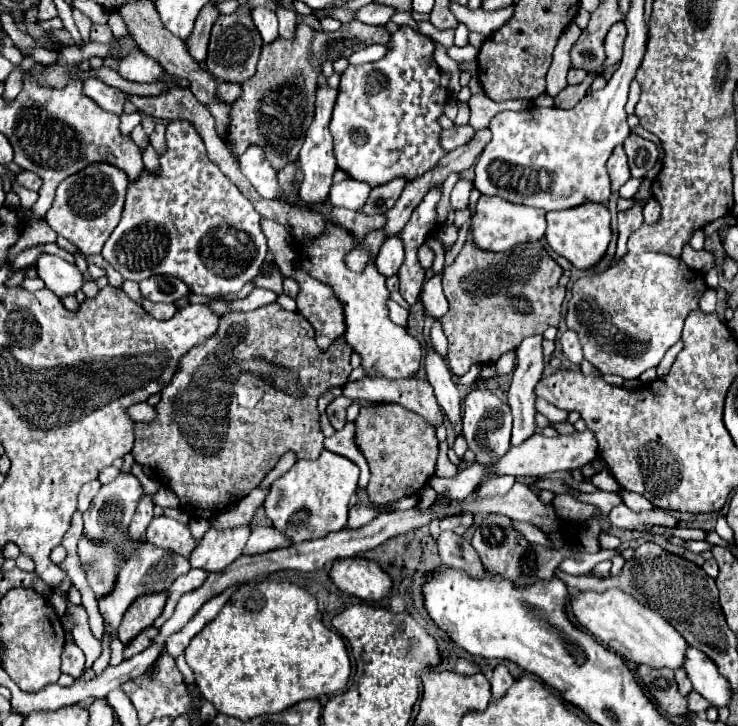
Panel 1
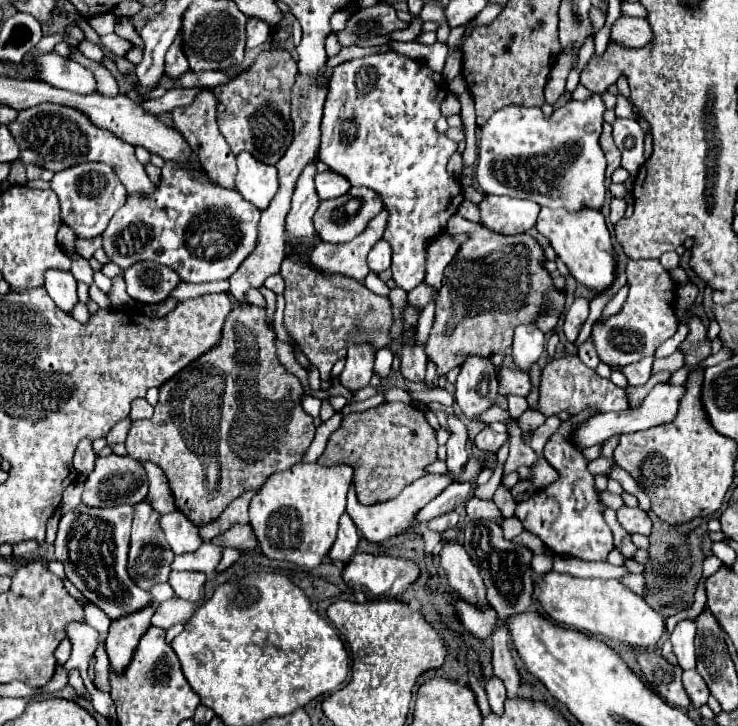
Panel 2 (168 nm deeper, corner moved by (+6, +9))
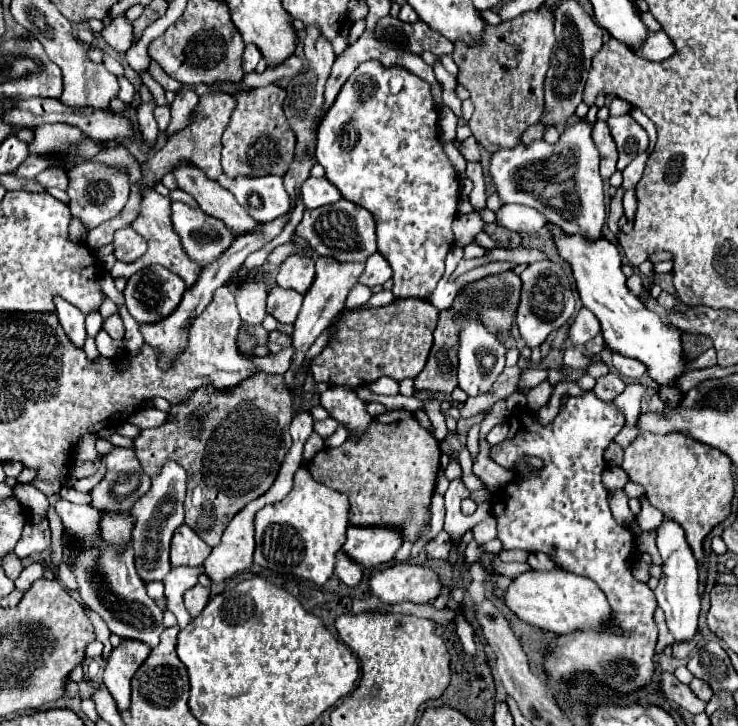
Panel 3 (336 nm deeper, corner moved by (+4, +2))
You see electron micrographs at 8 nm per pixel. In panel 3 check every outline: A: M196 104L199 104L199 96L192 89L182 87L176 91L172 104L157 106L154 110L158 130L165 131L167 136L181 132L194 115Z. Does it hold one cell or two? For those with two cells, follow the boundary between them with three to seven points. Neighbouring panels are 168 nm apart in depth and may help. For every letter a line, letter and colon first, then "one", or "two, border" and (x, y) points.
A: two, border (170, 104), (171, 119), (164, 130)

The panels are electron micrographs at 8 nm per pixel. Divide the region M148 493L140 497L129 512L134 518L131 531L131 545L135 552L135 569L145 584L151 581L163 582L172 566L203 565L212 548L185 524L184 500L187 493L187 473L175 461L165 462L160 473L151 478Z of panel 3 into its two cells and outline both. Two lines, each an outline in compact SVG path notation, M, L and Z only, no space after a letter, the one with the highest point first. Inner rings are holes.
M175 461L165 462L160 473L155 474L151 480L152 486L149 486L148 493L140 497L129 512L134 518L130 543L135 552L135 569L145 584L151 581L163 582L164 577L172 570L171 540L176 529L185 524L183 503L187 493L187 473Z
M180 525L171 540L170 563L178 567L189 565L197 567L203 565L212 548L196 534L188 525Z

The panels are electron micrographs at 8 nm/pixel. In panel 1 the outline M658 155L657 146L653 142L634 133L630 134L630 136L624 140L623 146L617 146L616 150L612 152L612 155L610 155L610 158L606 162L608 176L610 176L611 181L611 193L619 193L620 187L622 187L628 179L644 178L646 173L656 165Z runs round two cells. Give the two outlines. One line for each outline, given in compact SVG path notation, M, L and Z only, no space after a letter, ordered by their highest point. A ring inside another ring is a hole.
M632 133L624 140L623 148L628 159L631 178L644 178L656 165L659 153L653 142Z
M617 146L606 162L611 181L611 193L619 193L620 187L631 179L631 171L623 146Z

